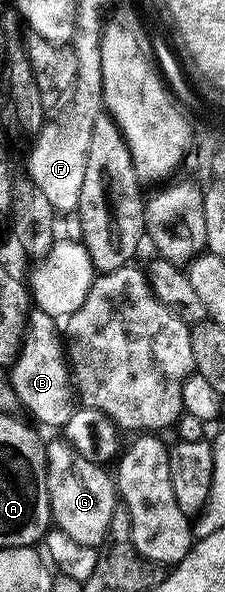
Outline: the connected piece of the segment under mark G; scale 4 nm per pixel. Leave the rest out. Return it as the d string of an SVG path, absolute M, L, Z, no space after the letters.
M58 440L46 444L50 519L53 527L68 534L68 538L73 538L84 546L98 548L107 543L112 526L112 514L120 506L115 477L111 473L109 476L103 465L94 464L79 452L75 452L69 444Z

